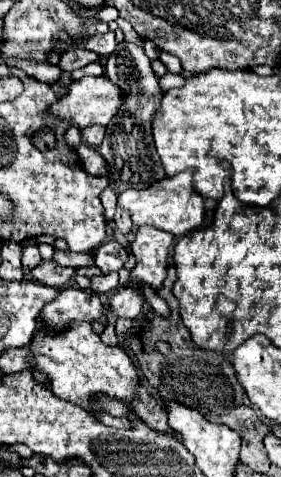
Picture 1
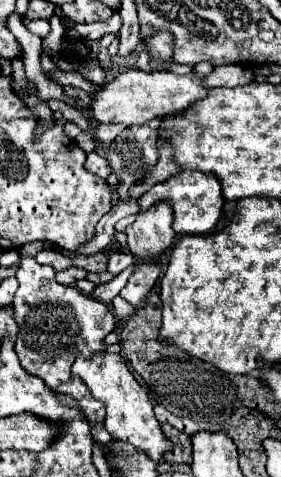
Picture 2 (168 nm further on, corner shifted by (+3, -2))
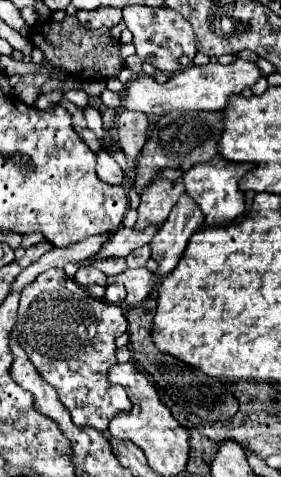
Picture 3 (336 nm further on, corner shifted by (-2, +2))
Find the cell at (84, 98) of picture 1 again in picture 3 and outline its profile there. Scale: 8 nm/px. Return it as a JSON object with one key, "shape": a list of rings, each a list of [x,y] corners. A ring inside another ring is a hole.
{"shape":[[[234,60],[230,66],[222,64],[206,64],[206,66],[192,66],[184,72],[176,72],[166,84],[158,84],[154,78],[140,74],[126,86],[126,110],[144,112],[150,116],[162,116],[164,112],[172,110],[222,110],[228,106],[230,96],[240,94],[244,88],[252,88],[262,72],[256,62],[248,60]]]}

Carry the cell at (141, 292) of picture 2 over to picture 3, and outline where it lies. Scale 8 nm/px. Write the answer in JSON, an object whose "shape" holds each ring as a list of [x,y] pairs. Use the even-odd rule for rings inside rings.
{"shape":[[[182,194],[178,204],[172,208],[168,220],[162,224],[160,232],[152,240],[152,258],[160,264],[156,272],[156,280],[172,272],[178,264],[188,240],[204,226],[204,214],[200,212],[198,204],[188,196]]]}

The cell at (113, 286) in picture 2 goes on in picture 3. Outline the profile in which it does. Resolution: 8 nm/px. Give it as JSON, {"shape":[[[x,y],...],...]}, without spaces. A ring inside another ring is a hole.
{"shape":[[[116,282],[116,284],[106,286],[106,300],[112,302],[112,304],[122,304],[126,300],[126,288],[124,288],[124,284]]]}

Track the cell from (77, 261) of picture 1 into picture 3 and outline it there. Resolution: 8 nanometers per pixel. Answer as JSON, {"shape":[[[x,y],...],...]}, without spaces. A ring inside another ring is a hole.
{"shape":[[[102,260],[94,264],[96,268],[100,268],[106,276],[118,276],[126,270],[126,262],[124,260]]]}

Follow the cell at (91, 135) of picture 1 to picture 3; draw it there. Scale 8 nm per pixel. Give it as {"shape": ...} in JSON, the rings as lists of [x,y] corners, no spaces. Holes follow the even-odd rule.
{"shape":[[[124,110],[118,114],[116,124],[118,124],[116,126],[116,140],[118,140],[120,148],[124,150],[126,158],[130,162],[134,162],[144,146],[144,114]]]}

